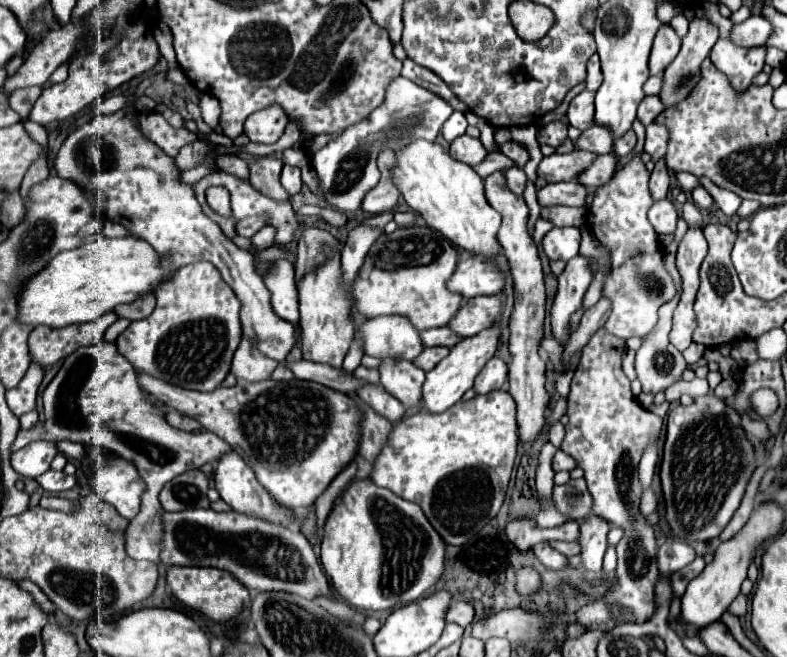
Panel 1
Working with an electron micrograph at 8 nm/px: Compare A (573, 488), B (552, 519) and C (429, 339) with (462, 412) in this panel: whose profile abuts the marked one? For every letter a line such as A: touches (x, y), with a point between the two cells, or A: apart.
A: apart
B: apart
C: apart

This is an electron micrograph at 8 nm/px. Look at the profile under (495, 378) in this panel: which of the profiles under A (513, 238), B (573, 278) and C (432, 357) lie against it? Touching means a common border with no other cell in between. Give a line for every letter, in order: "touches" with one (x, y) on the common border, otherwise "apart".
A: touches (507, 372)
B: apart
C: apart

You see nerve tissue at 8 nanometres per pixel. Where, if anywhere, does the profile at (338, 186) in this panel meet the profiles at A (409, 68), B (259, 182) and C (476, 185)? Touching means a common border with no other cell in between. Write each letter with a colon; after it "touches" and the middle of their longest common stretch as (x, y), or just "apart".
A: touches (428, 90)
B: apart
C: touches (414, 140)

